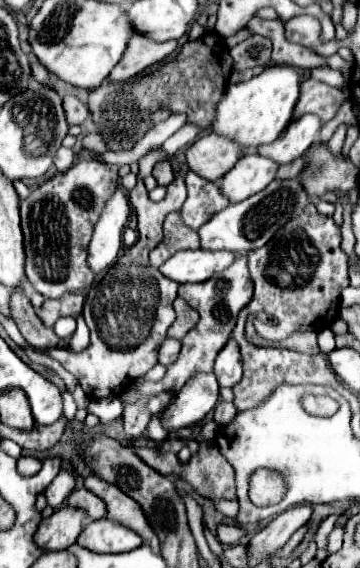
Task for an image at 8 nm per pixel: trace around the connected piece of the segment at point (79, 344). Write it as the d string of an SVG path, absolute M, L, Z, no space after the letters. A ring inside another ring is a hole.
M81 314L75 316L75 319L77 322L77 331L73 333L73 337L69 339L69 343L65 347L69 351L73 351L73 353L81 353L81 351L85 351L89 347L89 329L87 329L87 325L85 325Z

